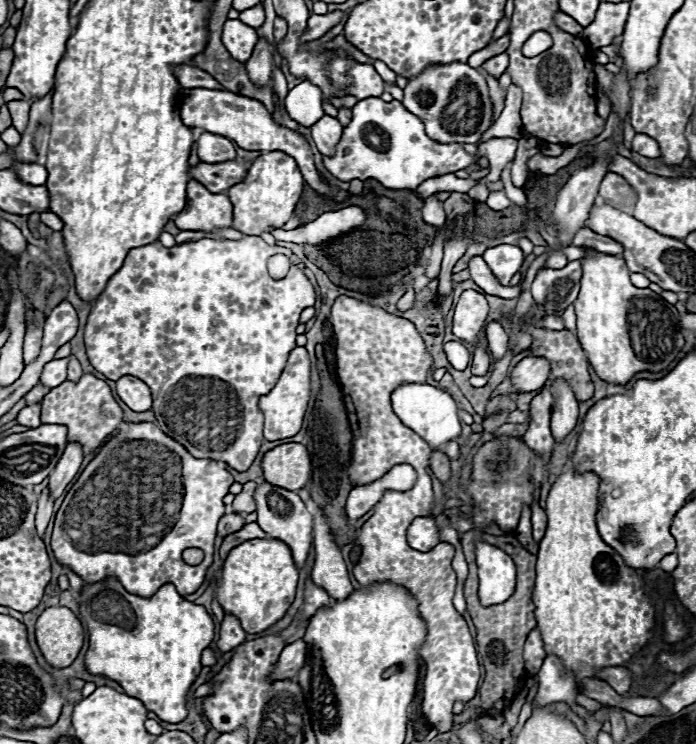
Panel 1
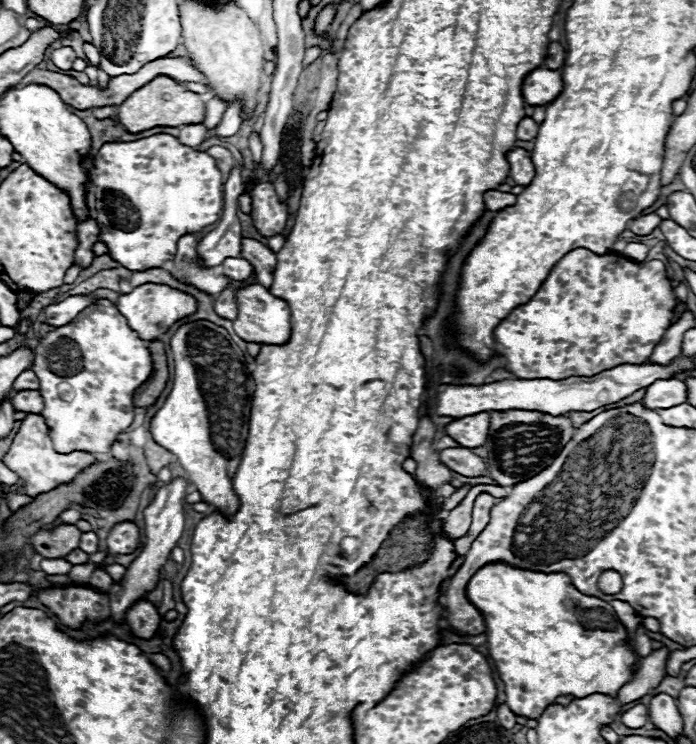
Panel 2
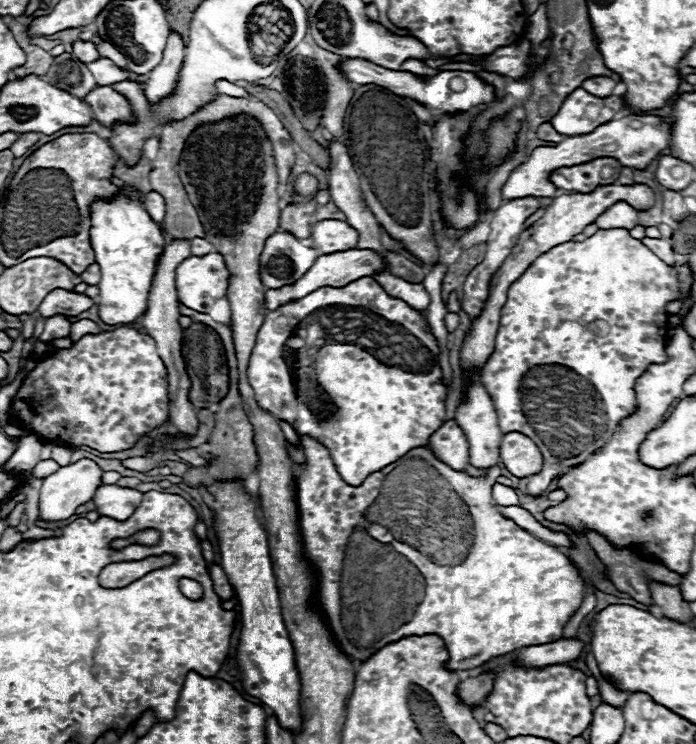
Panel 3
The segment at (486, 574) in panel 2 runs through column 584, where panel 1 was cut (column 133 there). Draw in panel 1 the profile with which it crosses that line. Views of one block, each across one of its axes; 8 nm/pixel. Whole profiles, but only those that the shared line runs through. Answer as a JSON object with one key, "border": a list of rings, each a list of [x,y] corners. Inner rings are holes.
{"border":[[[114,578],[96,584],[86,584],[78,598],[78,604],[80,614],[84,614],[90,632],[90,646],[86,652],[88,672],[116,680],[128,696],[142,700],[144,706],[164,722],[180,724],[182,720],[186,720],[188,690],[202,670],[200,656],[204,648],[208,648],[214,640],[214,620],[206,612],[206,608],[184,600],[172,584],[164,584],[152,598],[140,598],[126,592],[122,584]]]}

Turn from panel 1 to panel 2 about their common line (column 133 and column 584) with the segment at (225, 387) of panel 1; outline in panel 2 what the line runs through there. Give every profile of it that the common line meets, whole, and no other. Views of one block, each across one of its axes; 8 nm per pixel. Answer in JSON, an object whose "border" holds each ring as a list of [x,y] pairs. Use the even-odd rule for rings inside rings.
{"border":[[[578,248],[568,252],[548,274],[548,278],[542,282],[542,286],[538,288],[538,292],[532,296],[532,300],[528,304],[522,304],[518,308],[514,308],[496,328],[494,328],[494,340],[500,346],[500,354],[506,360],[506,368],[514,374],[514,378],[524,378],[524,380],[532,380],[532,378],[550,378],[550,380],[564,380],[570,376],[594,376],[600,374],[602,370],[610,370],[616,368],[620,364],[642,364],[654,350],[654,346],[660,342],[660,338],[664,336],[666,328],[670,326],[670,318],[672,318],[672,308],[676,304],[676,296],[672,290],[672,284],[666,276],[666,266],[660,260],[652,260],[652,262],[632,262],[624,256],[618,254],[606,254],[606,256],[596,256],[590,250]]]}

